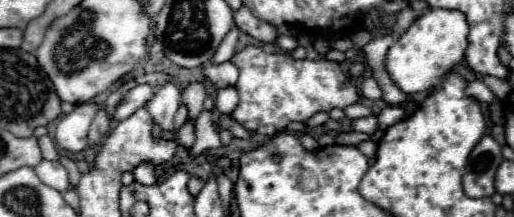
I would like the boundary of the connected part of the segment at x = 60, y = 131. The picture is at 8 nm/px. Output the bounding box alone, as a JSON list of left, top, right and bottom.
[55,104,97,152]

